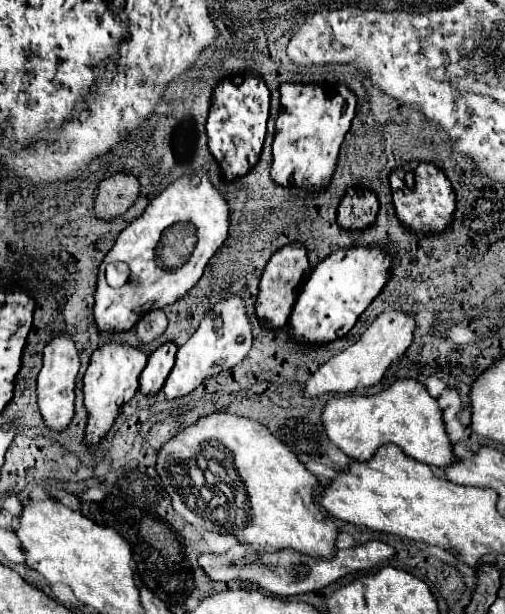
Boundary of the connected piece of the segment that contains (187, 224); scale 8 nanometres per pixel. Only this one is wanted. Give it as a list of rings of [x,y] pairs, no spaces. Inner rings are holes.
[[[206,170],[184,174],[170,182],[158,196],[154,196],[144,214],[130,222],[120,234],[112,250],[100,264],[94,320],[102,332],[128,330],[142,314],[174,304],[182,298],[200,278],[228,236],[230,216],[228,202],[214,188]],[[122,260],[130,268],[130,278],[122,288],[110,288],[104,278],[104,268],[110,262]],[[150,306],[150,308],[142,308]]]

